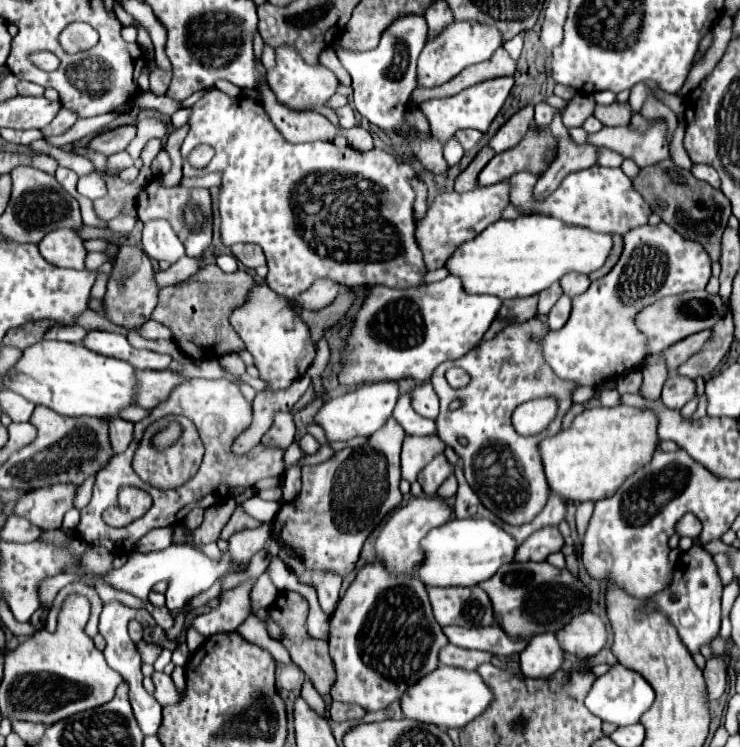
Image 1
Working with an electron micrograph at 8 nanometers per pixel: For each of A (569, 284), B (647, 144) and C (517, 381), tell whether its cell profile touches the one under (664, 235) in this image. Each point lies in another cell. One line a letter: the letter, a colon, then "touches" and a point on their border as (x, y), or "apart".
A: touches (584, 291)
B: apart
C: touches (550, 365)

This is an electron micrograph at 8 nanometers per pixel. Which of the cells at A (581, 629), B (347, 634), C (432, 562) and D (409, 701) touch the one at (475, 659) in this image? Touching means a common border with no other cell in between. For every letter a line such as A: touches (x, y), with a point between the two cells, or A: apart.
A: apart
B: touches (439, 652)
C: apart
D: touches (457, 666)

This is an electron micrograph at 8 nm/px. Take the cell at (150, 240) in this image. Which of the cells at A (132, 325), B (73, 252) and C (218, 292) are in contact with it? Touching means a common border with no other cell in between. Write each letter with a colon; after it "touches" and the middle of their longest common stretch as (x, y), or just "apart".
A: touches (147, 254)
B: apart
C: apart

